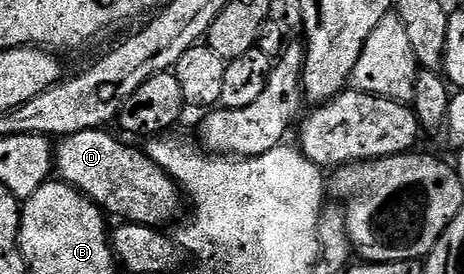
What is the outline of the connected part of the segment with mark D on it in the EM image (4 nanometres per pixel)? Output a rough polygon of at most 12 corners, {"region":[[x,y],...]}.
{"region":[[109,129],[56,146],[56,174],[118,220],[169,227],[179,183]]}

